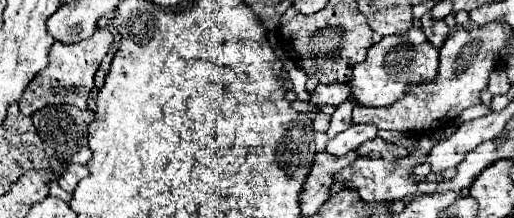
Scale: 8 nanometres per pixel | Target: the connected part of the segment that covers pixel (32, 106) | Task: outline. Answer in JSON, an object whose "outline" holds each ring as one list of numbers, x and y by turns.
{"outline":[[97,28,97,32,89,40,83,40,83,42,75,42,75,44,55,42,49,50,47,68,43,68,33,78,33,82,29,82,29,86,25,88,25,92,19,100,19,110,25,116,31,116,33,112,37,112,45,106,51,106,51,104,67,104,67,106,85,110,91,90,95,88,95,74,97,74,105,54,111,50,113,42,115,42,115,38,109,28]]}

